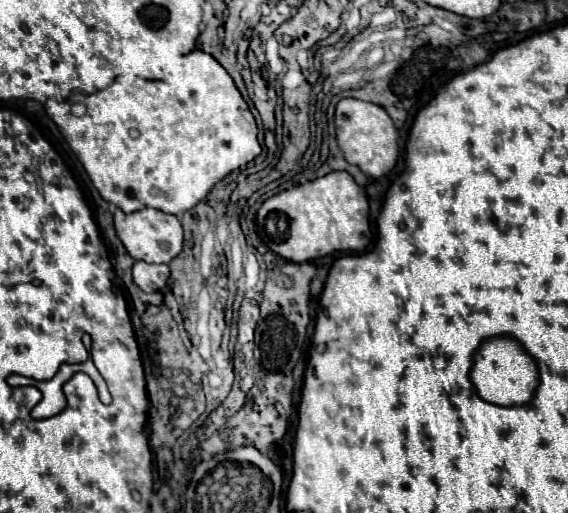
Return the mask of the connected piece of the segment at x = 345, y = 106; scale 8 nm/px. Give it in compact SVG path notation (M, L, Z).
M342 98L336 106L336 140L344 158L350 164L356 164L364 174L380 178L388 174L398 158L398 132L392 118L378 104Z

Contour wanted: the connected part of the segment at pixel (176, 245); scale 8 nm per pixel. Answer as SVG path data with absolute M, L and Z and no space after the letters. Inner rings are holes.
M116 208L114 210L114 228L116 228L116 236L120 238L120 242L124 244L124 248L128 250L128 254L134 260L168 264L182 250L182 224L180 224L180 220L172 214L164 214L158 208L142 208L142 210L130 212L130 214L124 214L120 208Z

